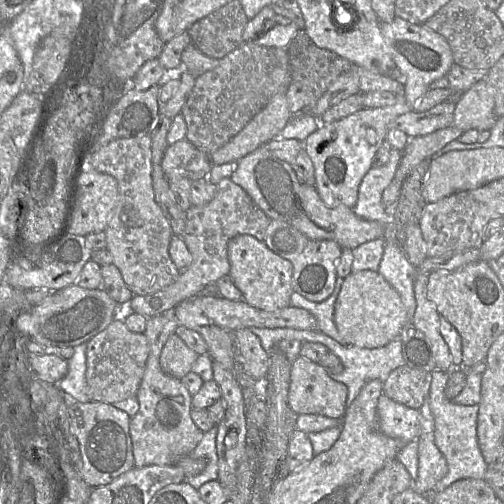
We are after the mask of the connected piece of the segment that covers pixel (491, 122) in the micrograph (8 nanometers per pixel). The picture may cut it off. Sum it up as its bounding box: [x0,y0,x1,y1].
[453,80,498,130]

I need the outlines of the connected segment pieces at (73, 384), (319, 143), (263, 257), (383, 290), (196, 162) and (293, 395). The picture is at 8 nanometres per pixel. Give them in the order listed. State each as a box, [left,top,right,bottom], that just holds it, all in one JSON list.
[[58,343,90,403],[305,94,411,208],[227,234,293,311],[334,271,409,348],[161,139,213,181],[288,357,347,420]]

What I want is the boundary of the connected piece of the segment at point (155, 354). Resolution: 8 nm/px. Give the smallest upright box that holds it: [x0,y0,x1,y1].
[129,312,204,466]

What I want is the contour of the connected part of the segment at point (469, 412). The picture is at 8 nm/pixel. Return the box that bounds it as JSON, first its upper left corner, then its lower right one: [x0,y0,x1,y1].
[428,369,488,492]

